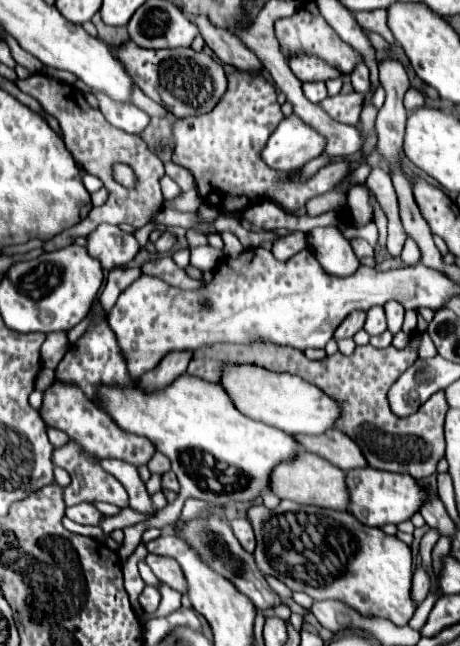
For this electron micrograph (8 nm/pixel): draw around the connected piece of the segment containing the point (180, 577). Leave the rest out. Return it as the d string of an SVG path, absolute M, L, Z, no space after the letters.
M148 554L148 556L146 556L146 562L148 562L148 566L152 568L152 572L156 574L156 578L158 578L160 582L168 584L170 588L178 590L180 594L186 594L188 584L186 584L186 578L184 578L184 572L182 572L180 564L178 564L174 558Z

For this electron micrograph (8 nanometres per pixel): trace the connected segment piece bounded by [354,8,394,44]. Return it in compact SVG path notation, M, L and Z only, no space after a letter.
M378 8L378 10L368 10L368 12L358 12L354 14L358 24L366 30L366 32L376 32L380 34L386 42L394 44L394 36L390 34L390 28L386 26L386 10Z

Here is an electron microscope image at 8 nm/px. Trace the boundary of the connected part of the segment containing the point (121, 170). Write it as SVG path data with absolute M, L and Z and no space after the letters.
M118 162L118 164L112 166L112 174L114 174L114 180L118 184L122 184L124 188L128 188L128 190L132 190L136 186L137 180L134 172L129 166L122 164L122 162Z

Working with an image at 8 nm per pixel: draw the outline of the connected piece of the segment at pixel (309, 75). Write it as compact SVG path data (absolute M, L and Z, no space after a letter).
M300 54L298 58L290 58L288 60L294 76L302 82L318 82L318 80L330 80L330 78L338 78L340 74L336 70L330 70L330 66L326 66L326 62L318 62L318 58L310 58L306 54Z

